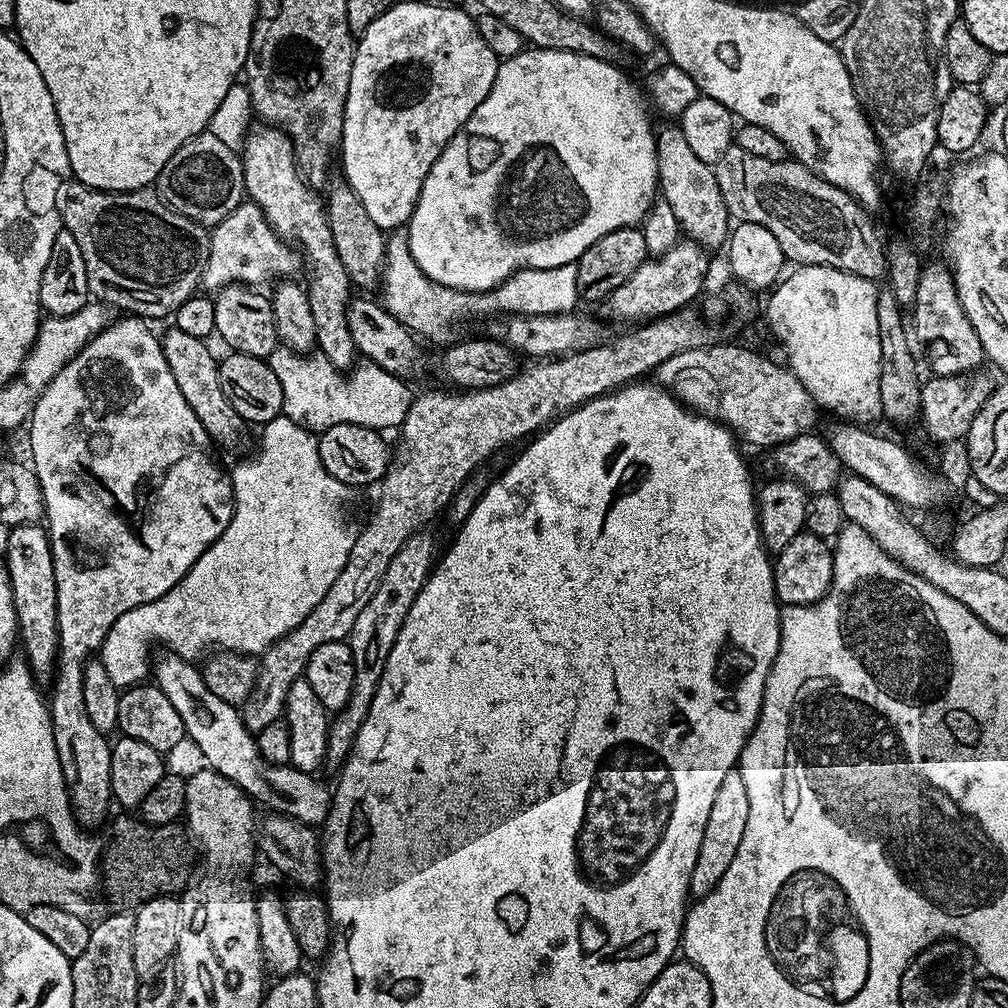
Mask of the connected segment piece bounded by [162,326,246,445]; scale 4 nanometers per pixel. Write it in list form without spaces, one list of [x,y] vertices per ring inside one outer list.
[[[175,326],[169,327],[168,333],[163,333],[162,343],[166,356],[166,366],[170,366],[170,374],[174,374],[174,382],[178,382],[178,390],[182,390],[182,398],[186,398],[186,402],[190,402],[190,410],[194,410],[194,414],[198,414],[198,422],[202,422],[202,426],[217,445],[238,443],[240,431],[246,428],[246,422],[238,414],[238,410],[234,410],[234,406],[230,406],[226,394],[222,394],[222,386],[218,382],[220,365],[217,357],[212,357],[211,350],[206,346],[208,344],[203,339],[186,334],[185,331]]]

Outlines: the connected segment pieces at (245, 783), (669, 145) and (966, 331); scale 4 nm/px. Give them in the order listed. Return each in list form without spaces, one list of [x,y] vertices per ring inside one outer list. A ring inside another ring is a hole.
[[[164,654],[158,660],[154,664],[154,683],[166,698],[170,698],[174,710],[178,710],[187,739],[193,740],[197,750],[204,755],[203,763],[213,772],[220,772],[227,780],[234,781],[257,805],[265,804],[273,813],[289,816],[303,824],[323,825],[332,806],[329,785],[327,788],[322,781],[316,780],[320,778],[313,773],[266,763],[256,745],[255,735],[244,725],[241,709],[230,702],[222,702],[222,698],[206,686],[203,671],[195,663],[175,654]]]
[[[672,122],[655,129],[656,157],[658,158],[658,192],[666,202],[670,202],[670,210],[674,210],[674,218],[678,220],[681,233],[687,239],[694,241],[705,250],[713,250],[725,243],[730,235],[730,217],[728,207],[722,198],[722,192],[718,190],[718,182],[713,165],[702,162],[694,150],[690,150],[690,144],[682,134],[682,130]]]
[[[928,263],[921,269],[918,292],[911,309],[911,347],[918,364],[928,362],[933,375],[954,376],[973,371],[984,360],[983,348],[957,296],[955,277],[944,265]]]

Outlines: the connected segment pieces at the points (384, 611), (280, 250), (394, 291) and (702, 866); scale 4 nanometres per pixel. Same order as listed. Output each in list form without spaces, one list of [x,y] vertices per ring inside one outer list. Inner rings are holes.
[[[421,530],[408,538],[402,550],[394,554],[390,566],[386,568],[386,574],[382,576],[382,582],[378,590],[374,590],[374,598],[366,602],[366,607],[362,609],[362,614],[358,614],[358,619],[354,622],[352,635],[348,637],[346,643],[354,654],[354,690],[350,694],[350,702],[338,713],[331,717],[328,725],[328,745],[326,746],[326,761],[329,765],[343,765],[348,758],[348,753],[352,751],[352,743],[356,740],[356,731],[362,726],[366,714],[370,714],[370,706],[374,702],[374,694],[378,690],[378,682],[382,682],[382,670],[386,670],[386,658],[390,658],[390,650],[394,650],[394,642],[398,638],[398,630],[418,594],[424,589],[424,583],[432,575],[434,567],[434,556],[432,560],[432,536],[428,530]]]
[[[241,202],[236,209],[222,222],[218,222],[211,229],[208,238],[208,261],[204,267],[203,287],[211,290],[227,288],[230,284],[243,284],[245,286],[271,285],[281,278],[292,278],[296,271],[302,268],[302,256],[299,251],[288,241],[280,239],[280,235],[272,229],[267,218],[262,214],[262,210],[257,204],[251,202]]]
[[[392,234],[386,240],[388,254],[384,258],[384,274],[382,277],[382,289],[384,288],[383,307],[388,309],[389,314],[397,316],[400,323],[406,325],[417,337],[425,336],[428,340],[444,340],[451,334],[452,324],[455,320],[464,320],[475,312],[504,312],[500,314],[515,314],[518,316],[556,316],[559,312],[571,312],[577,306],[578,293],[576,291],[576,266],[554,266],[553,268],[524,268],[516,272],[508,280],[493,288],[491,292],[460,292],[456,288],[447,288],[436,284],[414,262],[410,254],[408,237],[404,234]]]
[[[738,770],[730,771],[722,778],[718,794],[714,794],[714,803],[710,806],[710,815],[706,817],[706,830],[702,830],[702,846],[698,846],[698,862],[694,862],[694,874],[690,874],[689,893],[699,898],[710,894],[722,882],[738,846],[742,843],[742,834],[746,834],[746,817],[750,814],[750,798],[746,795],[746,782]]]

